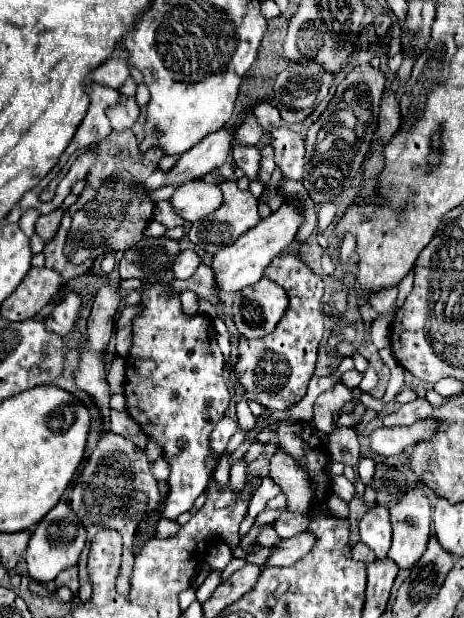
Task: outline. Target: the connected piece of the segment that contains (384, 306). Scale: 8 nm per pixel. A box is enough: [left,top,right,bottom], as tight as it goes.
[368,288,398,314]

